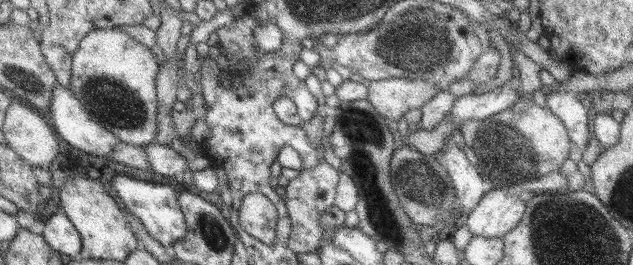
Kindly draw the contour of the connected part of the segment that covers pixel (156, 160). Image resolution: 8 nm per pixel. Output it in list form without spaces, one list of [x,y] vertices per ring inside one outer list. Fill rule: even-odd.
[[[159,143],[146,146],[150,162],[157,174],[177,179],[183,173],[191,171],[187,157],[183,157],[173,147]]]

